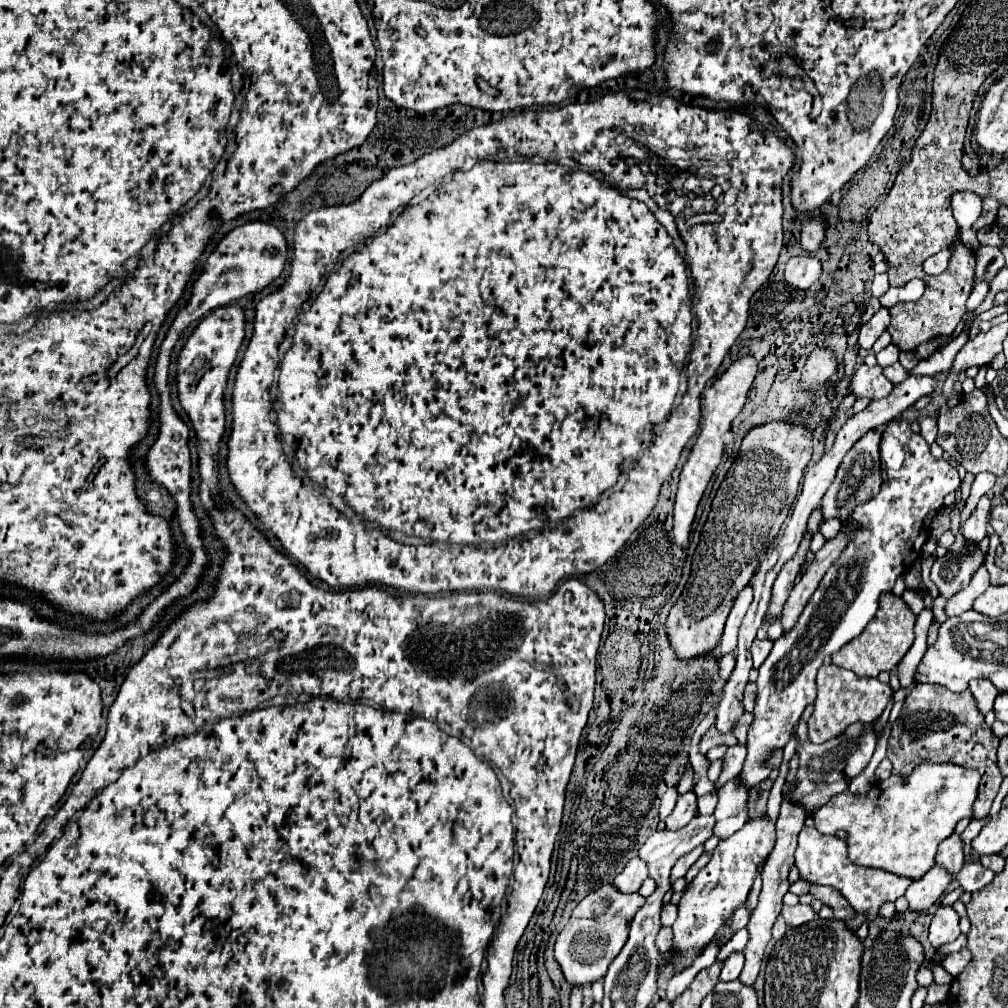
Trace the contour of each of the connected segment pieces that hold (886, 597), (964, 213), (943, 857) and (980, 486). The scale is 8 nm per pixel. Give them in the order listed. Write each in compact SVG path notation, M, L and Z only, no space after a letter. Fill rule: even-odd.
M884 593L880 595L880 609L876 611L874 619L868 623L864 633L844 645L836 655L832 655L832 663L854 671L858 677L878 677L878 673L882 671L892 671L908 653L914 641L914 623L916 615L908 609L908 605L892 593Z
M968 191L954 193L952 211L954 211L954 219L958 223L958 241L964 247L976 251L980 247L980 243L976 239L976 231L972 231L972 225L980 217L980 211L982 211L980 197L974 193L968 193Z
M952 833L948 839L944 839L938 847L938 855L936 855L936 863L942 867L948 867L948 871L960 871L960 867L964 865L966 857L964 857L964 847L962 847L962 839L958 833Z
M980 473L980 475L976 475L974 485L972 485L972 491L970 491L968 501L966 501L966 505L964 505L964 511L961 512L961 527L964 525L968 517L970 517L970 513L976 509L978 499L980 499L982 495L986 495L986 493L994 487L994 481L996 481L996 477L994 477L992 473Z

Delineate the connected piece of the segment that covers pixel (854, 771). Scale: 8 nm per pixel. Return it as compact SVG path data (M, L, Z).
M871 728L871 734L863 734L860 739L857 751L852 753L849 757L844 773L848 781L854 779L870 762L874 751L876 749L877 738L876 734Z

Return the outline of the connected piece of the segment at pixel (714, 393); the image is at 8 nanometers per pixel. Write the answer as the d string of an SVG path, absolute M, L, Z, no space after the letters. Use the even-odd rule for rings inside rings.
M742 357L736 359L708 389L704 389L702 393L702 403L704 403L704 419L702 419L702 427L698 433L698 439L682 467L680 473L680 481L678 481L678 493L676 493L676 505L674 505L674 541L678 545L686 545L688 537L690 537L690 527L698 509L698 503L706 491L706 485L714 473L714 469L720 465L722 461L722 453L724 453L724 443L722 443L722 435L730 429L732 419L742 411L742 405L746 401L746 393L754 381L754 375L758 371L758 361L754 357Z

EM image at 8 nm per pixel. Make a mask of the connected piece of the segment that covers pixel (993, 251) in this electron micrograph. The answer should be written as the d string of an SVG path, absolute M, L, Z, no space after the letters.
M980 247L976 251L976 281L990 283L996 273L1004 267L1004 255L1000 247Z

